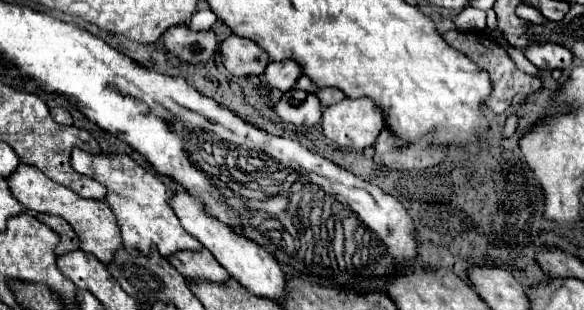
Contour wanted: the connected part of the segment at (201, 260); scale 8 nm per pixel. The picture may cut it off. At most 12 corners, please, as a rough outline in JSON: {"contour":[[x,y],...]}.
{"contour":[[210,251],[168,257],[188,281],[226,283],[230,277]]}

